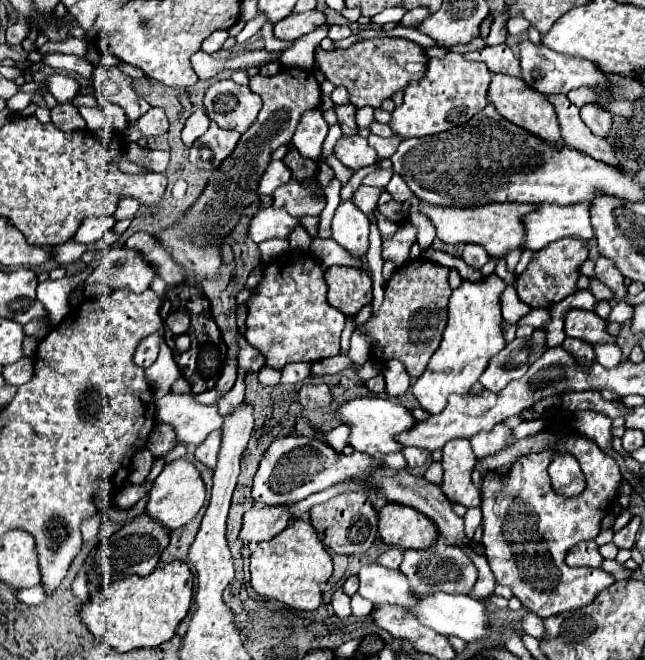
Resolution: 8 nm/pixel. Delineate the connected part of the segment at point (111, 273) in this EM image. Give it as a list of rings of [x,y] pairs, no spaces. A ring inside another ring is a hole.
[[[113,247],[105,251],[103,261],[99,267],[87,277],[87,281],[81,285],[81,289],[87,283],[99,281],[109,285],[111,289],[127,289],[133,293],[143,293],[149,289],[149,283],[157,275],[155,269],[151,269],[139,253],[131,253],[131,249],[125,247]]]

